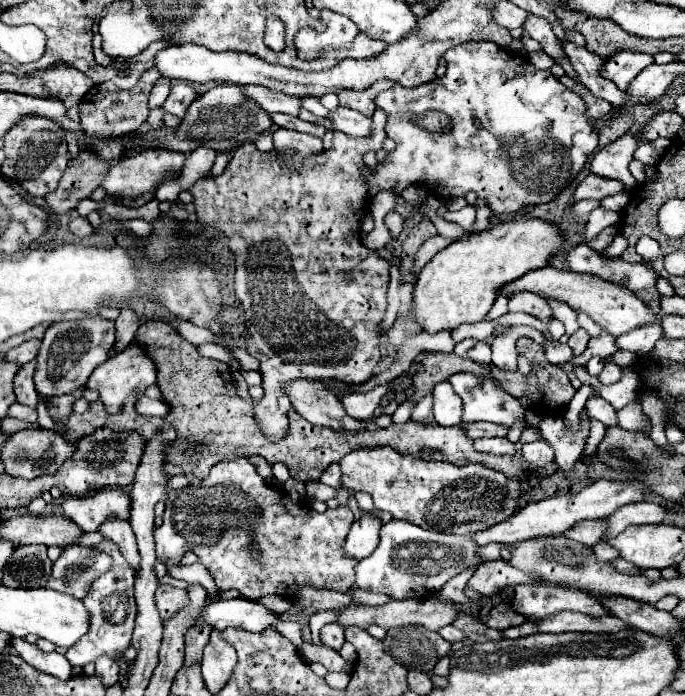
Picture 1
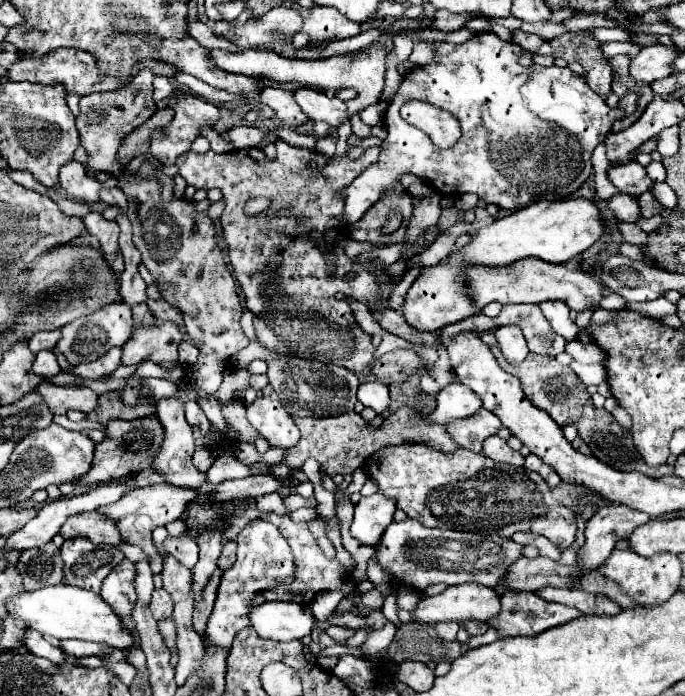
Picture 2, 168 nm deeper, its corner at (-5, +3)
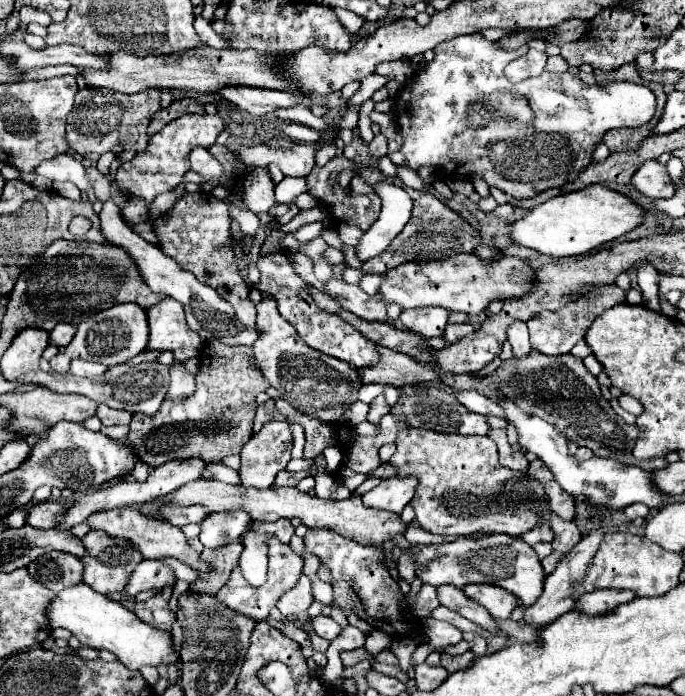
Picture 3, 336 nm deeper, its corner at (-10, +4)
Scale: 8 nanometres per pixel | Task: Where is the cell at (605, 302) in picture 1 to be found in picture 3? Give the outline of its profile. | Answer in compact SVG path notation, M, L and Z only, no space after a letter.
M458 254L446 260L410 262L392 268L386 272L386 280L380 284L378 294L386 304L394 302L400 308L442 306L474 316L484 312L492 300L524 296L532 288L532 280L526 280L526 274L532 276L534 270L530 270L524 260L516 256L502 256L500 260L484 262L474 254Z

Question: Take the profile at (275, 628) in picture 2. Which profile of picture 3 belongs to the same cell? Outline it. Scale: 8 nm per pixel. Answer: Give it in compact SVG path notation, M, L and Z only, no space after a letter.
M316 616L314 620L304 620L300 624L312 624L316 634L326 638L326 640L334 640L342 632L342 628L332 618L328 618L328 616Z

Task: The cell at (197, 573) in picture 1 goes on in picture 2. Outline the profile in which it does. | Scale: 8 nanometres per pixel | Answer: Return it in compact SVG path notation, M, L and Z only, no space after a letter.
M251 521L241 533L239 533L239 549L237 549L237 561L233 569L225 571L221 575L221 585L217 591L217 601L213 607L213 613L207 623L205 631L205 645L207 647L221 647L225 651L231 649L231 643L243 627L249 627L249 609L251 599L255 593L263 589L273 589L281 583L289 583L295 577L295 565L293 565L293 553L287 545L281 531L275 529L269 521Z

